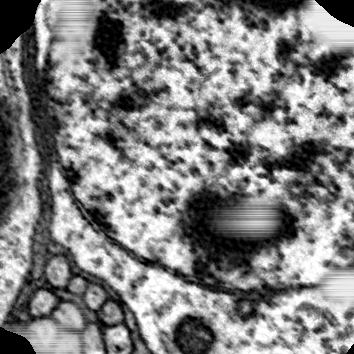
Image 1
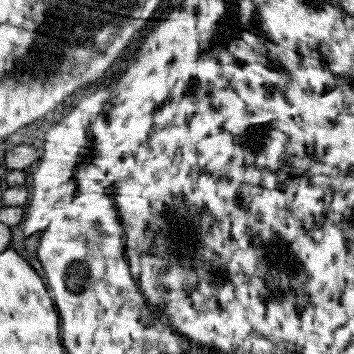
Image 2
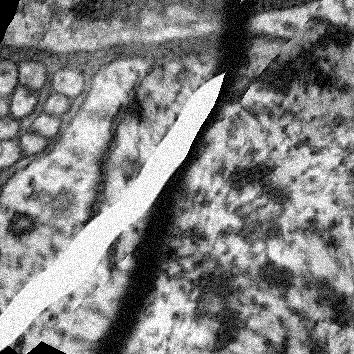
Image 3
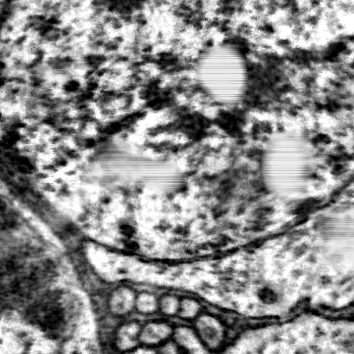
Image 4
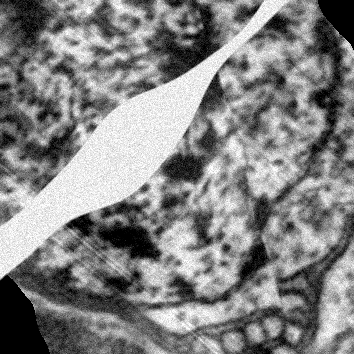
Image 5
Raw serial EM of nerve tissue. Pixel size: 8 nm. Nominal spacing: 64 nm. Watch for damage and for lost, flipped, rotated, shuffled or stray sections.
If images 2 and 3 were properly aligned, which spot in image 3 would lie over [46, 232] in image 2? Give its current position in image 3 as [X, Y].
[16, 175]

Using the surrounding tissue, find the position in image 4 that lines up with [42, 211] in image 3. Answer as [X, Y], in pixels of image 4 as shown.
[250, 283]

